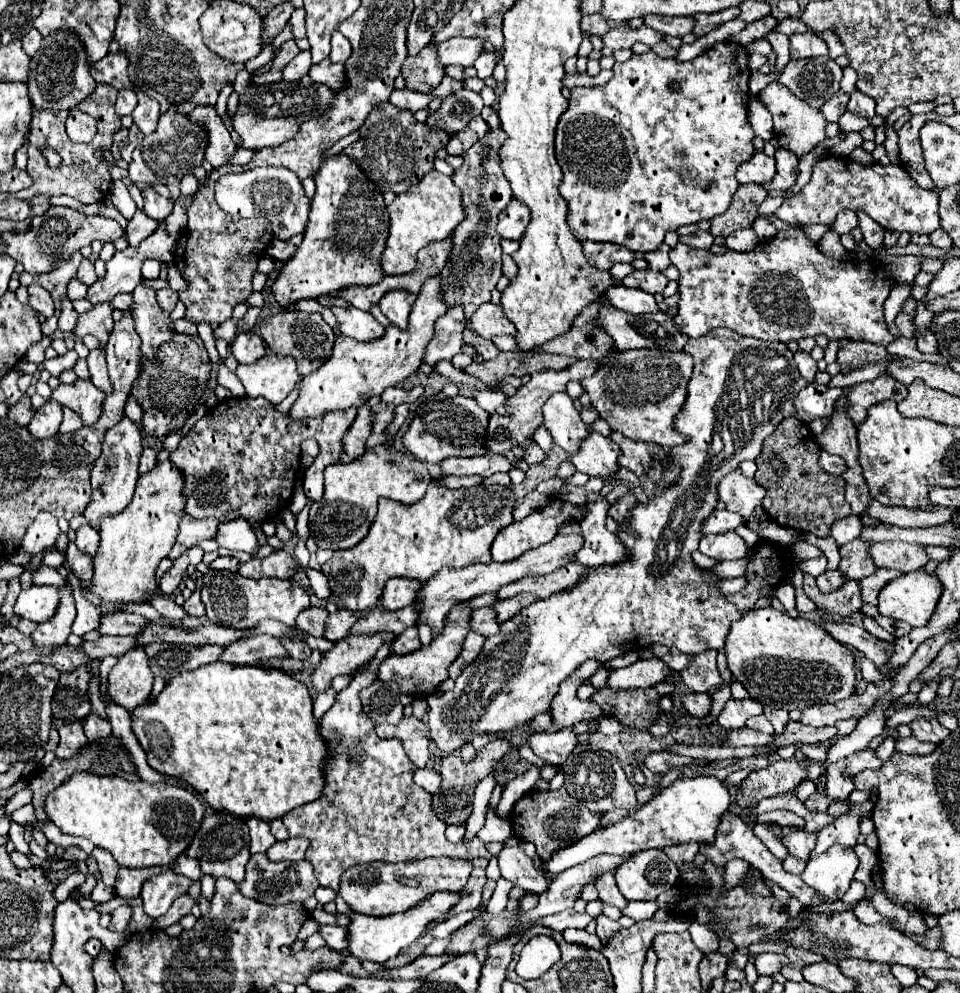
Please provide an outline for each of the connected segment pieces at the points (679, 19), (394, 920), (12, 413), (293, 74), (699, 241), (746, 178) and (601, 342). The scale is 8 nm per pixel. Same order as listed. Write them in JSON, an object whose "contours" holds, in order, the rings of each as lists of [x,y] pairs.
{"contours":[[[[648,16],[644,20],[646,26],[666,34],[666,36],[686,36],[692,32],[694,28],[694,18],[684,18],[684,16]]],[[[434,892],[430,898],[422,900],[420,904],[416,904],[410,910],[406,910],[402,914],[394,914],[394,916],[382,916],[382,918],[352,914],[346,908],[346,902],[342,898],[336,898],[336,906],[338,906],[338,912],[344,912],[352,918],[352,924],[348,926],[350,954],[356,956],[358,960],[372,960],[372,962],[384,964],[388,958],[394,958],[402,948],[408,948],[418,936],[422,936],[430,924],[448,920],[450,912],[458,904],[458,900],[460,900],[460,892]]],[[[24,394],[22,400],[16,406],[10,406],[10,410],[8,410],[8,418],[12,418],[20,426],[28,426],[32,416],[34,416],[34,406],[30,404],[30,396],[28,394]]],[[[300,52],[286,68],[284,68],[284,80],[300,80],[304,74],[308,74],[312,62],[310,62],[310,52]]],[[[698,230],[698,232],[690,234],[690,236],[680,236],[680,242],[682,242],[682,244],[688,244],[688,246],[692,246],[692,248],[706,248],[706,250],[708,250],[708,248],[714,244],[714,236],[712,236],[710,232]]],[[[754,152],[752,158],[744,164],[738,166],[736,170],[736,180],[740,184],[746,182],[756,182],[756,184],[766,184],[774,178],[776,166],[774,166],[774,158],[766,156],[764,152]]],[[[596,300],[594,304],[586,306],[570,324],[570,330],[562,336],[556,336],[540,346],[534,352],[550,352],[550,354],[564,354],[572,358],[590,358],[590,356],[604,356],[614,342],[604,332],[594,328],[594,316],[600,306],[606,306],[606,300]]]]}

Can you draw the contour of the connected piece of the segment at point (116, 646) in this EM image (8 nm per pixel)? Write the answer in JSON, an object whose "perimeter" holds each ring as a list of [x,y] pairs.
{"perimeter":[[[102,636],[96,642],[84,642],[82,646],[78,646],[80,650],[84,650],[90,658],[104,658],[104,656],[122,656],[128,650],[138,648],[140,644],[136,642],[136,638],[128,636]]]}

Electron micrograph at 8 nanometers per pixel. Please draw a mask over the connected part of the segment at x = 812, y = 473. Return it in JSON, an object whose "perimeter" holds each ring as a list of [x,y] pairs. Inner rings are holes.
{"perimeter":[[[794,418],[782,420],[782,424],[778,424],[778,428],[764,440],[762,456],[756,460],[758,472],[754,480],[766,488],[762,508],[772,522],[798,532],[810,532],[818,538],[828,538],[832,524],[850,516],[850,510],[844,500],[844,480],[824,472],[818,464],[818,456],[820,450],[808,424]],[[772,458],[778,458],[784,468],[776,470],[772,466]]]}

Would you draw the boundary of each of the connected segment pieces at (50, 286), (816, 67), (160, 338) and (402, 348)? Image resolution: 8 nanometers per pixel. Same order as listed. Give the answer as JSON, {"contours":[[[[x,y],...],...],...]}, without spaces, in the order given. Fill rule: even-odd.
{"contours":[[[[74,252],[68,260],[56,260],[52,270],[40,276],[20,276],[20,284],[22,286],[30,286],[30,284],[40,284],[42,288],[46,288],[56,304],[56,312],[60,312],[60,298],[66,294],[66,286],[72,278],[76,278],[76,270],[78,264],[82,260],[80,252]]],[[[828,56],[796,62],[790,60],[778,80],[800,100],[820,108],[834,92],[840,90],[842,68]]],[[[138,284],[134,290],[134,304],[130,308],[136,324],[136,332],[142,338],[142,362],[154,360],[158,346],[174,334],[172,318],[156,302],[156,290]]],[[[432,276],[422,284],[422,290],[412,304],[412,312],[408,318],[408,328],[400,330],[394,324],[386,326],[386,334],[380,340],[358,342],[346,336],[338,336],[334,342],[334,352],[316,372],[302,378],[300,396],[294,402],[290,416],[294,420],[320,416],[328,410],[346,410],[360,408],[372,396],[380,396],[384,388],[396,386],[404,382],[410,374],[414,374],[424,362],[424,348],[434,336],[434,322],[448,312],[448,304],[442,294],[442,278]]]]}

